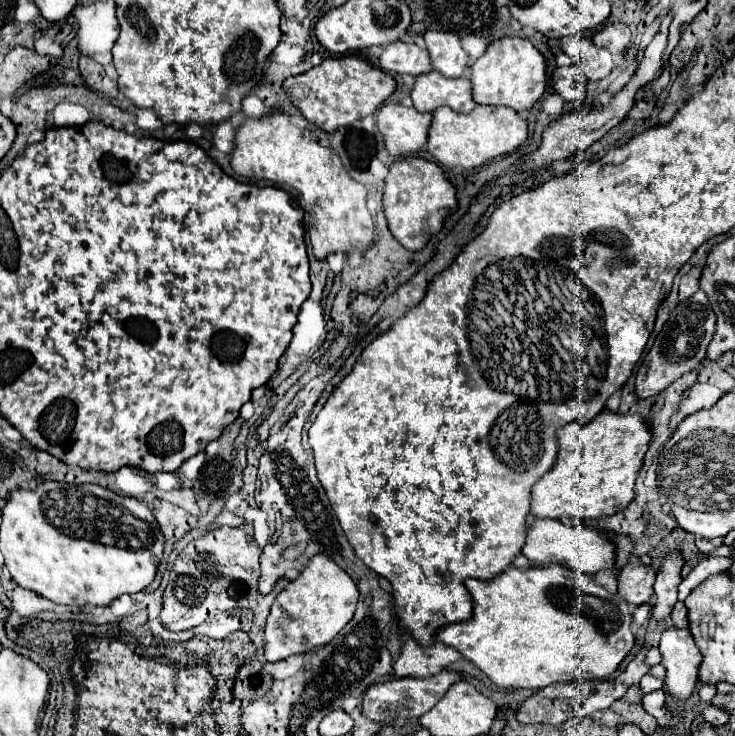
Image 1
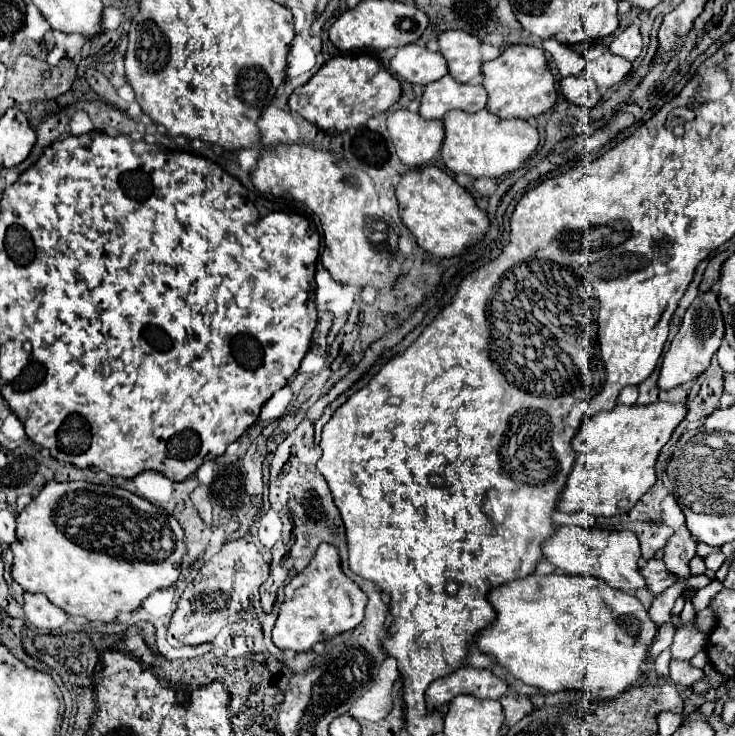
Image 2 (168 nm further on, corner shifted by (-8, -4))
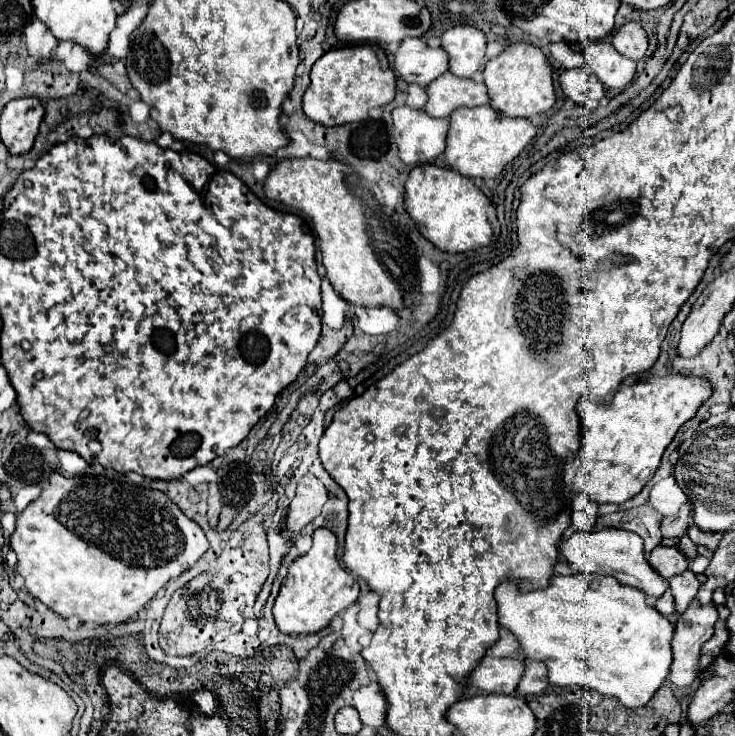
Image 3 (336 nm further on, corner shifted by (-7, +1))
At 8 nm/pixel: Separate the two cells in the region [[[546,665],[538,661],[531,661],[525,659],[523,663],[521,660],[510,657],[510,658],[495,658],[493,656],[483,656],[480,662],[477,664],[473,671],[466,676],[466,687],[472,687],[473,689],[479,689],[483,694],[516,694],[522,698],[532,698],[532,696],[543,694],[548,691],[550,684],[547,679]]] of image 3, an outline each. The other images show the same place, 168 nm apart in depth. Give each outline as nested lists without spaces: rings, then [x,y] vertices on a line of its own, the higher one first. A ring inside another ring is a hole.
[[[483,656],[466,676],[465,686],[479,689],[483,694],[516,694],[524,670],[524,663],[515,657]]]
[[[525,659],[524,666],[523,676],[516,687],[516,696],[528,699],[548,691],[550,684],[547,679],[546,665]]]

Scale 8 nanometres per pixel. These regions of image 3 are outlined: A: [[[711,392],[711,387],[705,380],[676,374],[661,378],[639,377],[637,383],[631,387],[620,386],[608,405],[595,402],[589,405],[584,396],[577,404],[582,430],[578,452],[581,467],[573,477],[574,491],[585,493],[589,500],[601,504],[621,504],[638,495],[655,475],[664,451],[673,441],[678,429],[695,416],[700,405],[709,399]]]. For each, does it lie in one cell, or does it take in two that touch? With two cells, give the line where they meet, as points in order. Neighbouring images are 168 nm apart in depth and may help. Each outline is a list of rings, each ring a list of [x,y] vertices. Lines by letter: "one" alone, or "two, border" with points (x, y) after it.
A: one

